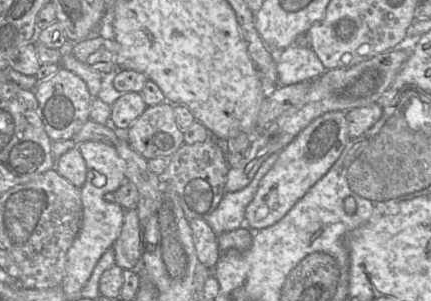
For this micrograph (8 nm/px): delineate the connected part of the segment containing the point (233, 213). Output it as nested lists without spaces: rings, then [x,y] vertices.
[[[280,152],[270,155],[259,167],[253,180],[242,190],[225,192],[216,209],[206,221],[216,236],[245,224],[245,210],[253,200],[259,183],[276,162]]]

